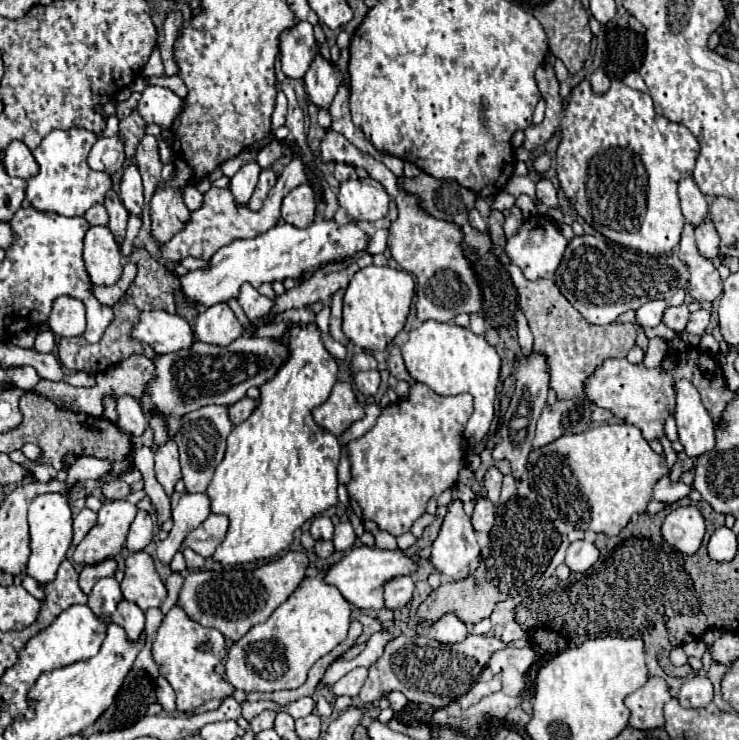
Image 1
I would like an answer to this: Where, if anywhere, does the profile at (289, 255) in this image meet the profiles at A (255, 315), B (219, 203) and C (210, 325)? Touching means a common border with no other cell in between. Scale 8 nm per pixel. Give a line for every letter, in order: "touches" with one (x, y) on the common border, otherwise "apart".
A: touches (243, 284)
B: touches (242, 238)
C: touches (217, 303)

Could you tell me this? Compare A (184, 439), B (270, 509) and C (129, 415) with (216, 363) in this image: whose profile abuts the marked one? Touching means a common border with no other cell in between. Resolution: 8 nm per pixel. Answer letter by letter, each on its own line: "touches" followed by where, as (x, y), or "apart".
A: touches (203, 406)
B: touches (281, 364)
C: touches (141, 409)

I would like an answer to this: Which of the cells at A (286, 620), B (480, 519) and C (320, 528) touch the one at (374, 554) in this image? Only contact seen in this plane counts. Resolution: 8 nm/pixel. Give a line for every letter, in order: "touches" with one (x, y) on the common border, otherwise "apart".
A: touches (337, 588)
B: apart
C: apart

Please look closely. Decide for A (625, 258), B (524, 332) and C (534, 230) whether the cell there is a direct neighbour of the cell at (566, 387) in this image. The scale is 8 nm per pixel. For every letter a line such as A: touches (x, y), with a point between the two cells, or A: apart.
A: touches (577, 309)
B: touches (527, 325)
C: touches (521, 269)

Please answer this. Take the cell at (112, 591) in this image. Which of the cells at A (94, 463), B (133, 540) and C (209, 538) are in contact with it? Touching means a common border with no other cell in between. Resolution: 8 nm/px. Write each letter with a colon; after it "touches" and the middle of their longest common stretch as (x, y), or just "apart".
A: apart
B: apart
C: apart

